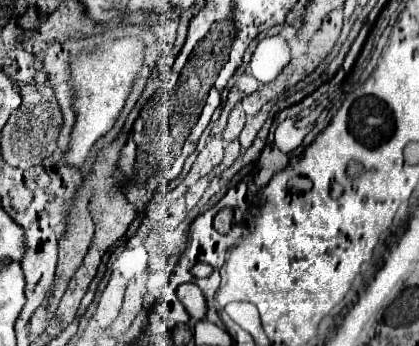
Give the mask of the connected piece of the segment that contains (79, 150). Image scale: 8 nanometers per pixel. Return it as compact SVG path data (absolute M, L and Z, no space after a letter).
M128 36L122 40L112 40L100 46L94 54L80 54L72 62L72 84L76 90L74 96L74 110L76 110L76 124L72 132L72 142L66 152L64 164L80 168L82 162L88 158L90 148L94 142L104 136L116 122L124 102L132 90L132 82L143 65L145 45L142 40Z

